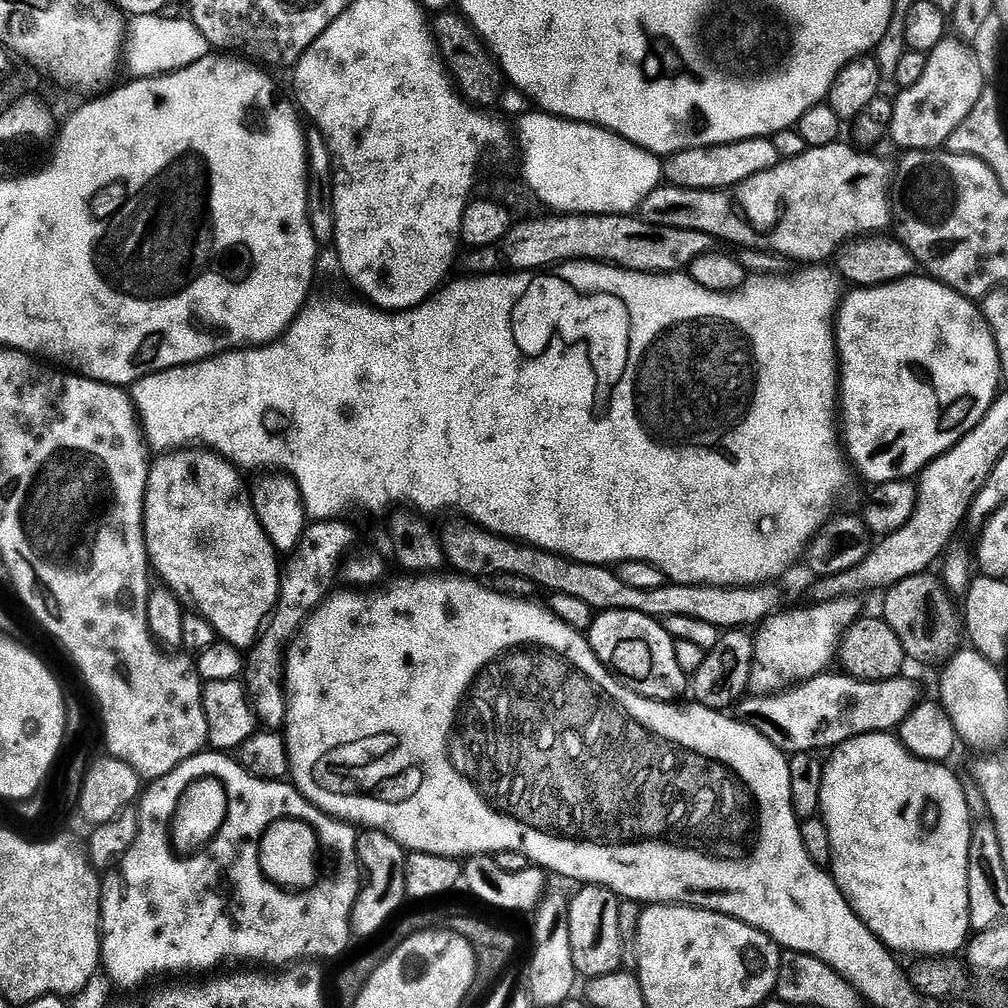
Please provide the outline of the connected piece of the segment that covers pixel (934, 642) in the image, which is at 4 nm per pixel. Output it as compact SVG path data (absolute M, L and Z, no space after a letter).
M923 572L917 576L898 582L887 589L884 596L882 618L898 634L905 657L920 664L943 665L961 651L965 639L964 618L957 597L948 591L947 585L939 575Z

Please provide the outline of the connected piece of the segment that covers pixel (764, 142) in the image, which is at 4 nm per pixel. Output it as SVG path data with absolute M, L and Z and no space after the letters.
M755 136L749 140L676 152L663 161L662 176L667 183L676 188L693 188L694 190L732 188L738 182L774 167L780 163L781 159L769 137Z

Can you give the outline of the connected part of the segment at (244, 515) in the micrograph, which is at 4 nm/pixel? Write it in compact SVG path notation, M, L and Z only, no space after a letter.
M184 446L179 450L169 451L160 461L153 463L148 470L148 485L146 486L146 498L144 499L144 540L148 546L148 559L151 567L160 575L163 583L167 584L173 592L189 596L197 611L203 613L216 631L217 637L233 644L234 647L247 650L251 648L256 639L260 637L266 621L276 608L280 597L280 573L282 571L281 561L278 559L276 547L266 538L266 530L262 530L262 522L258 522L258 514L254 514L252 497L249 485L244 485L241 469L237 468L231 460L221 456L208 446Z

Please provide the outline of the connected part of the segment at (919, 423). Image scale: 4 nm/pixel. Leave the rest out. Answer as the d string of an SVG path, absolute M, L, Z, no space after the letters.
M913 274L904 280L877 284L874 288L853 287L851 291L849 296L847 293L843 297L840 311L834 321L836 350L840 362L838 408L842 413L842 440L846 445L847 455L855 469L857 466L861 474L869 480L869 485L872 486L919 477L931 460L936 460L941 454L948 452L964 435L970 430L974 430L974 426L978 426L978 422L982 422L982 418L990 410L990 406L1001 391L1000 355L998 346L994 342L994 334L986 322L983 311L973 301L958 294L953 288L939 284L927 274Z

